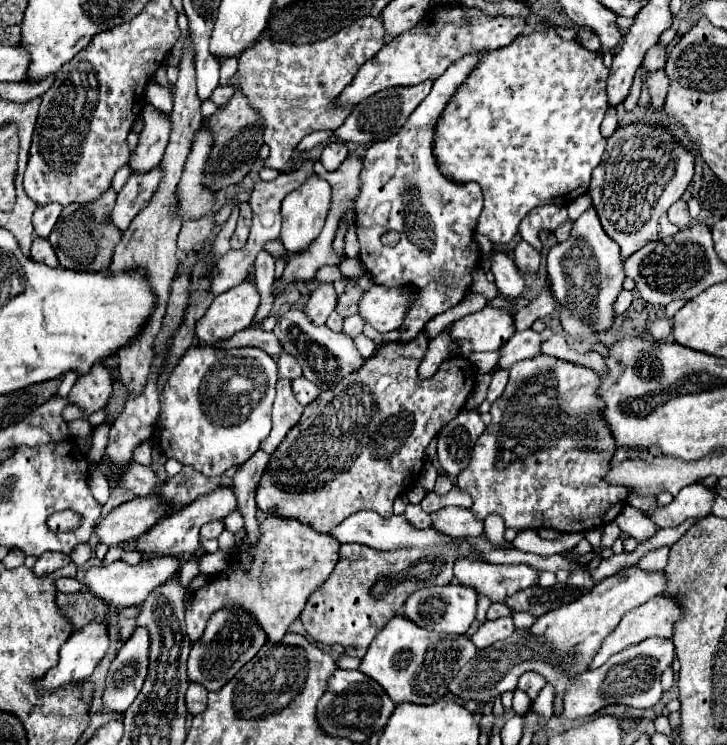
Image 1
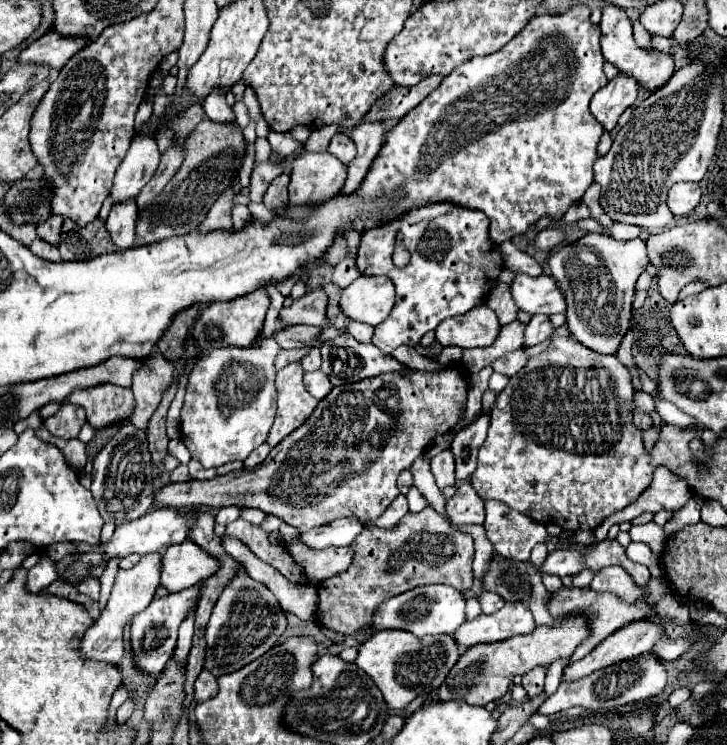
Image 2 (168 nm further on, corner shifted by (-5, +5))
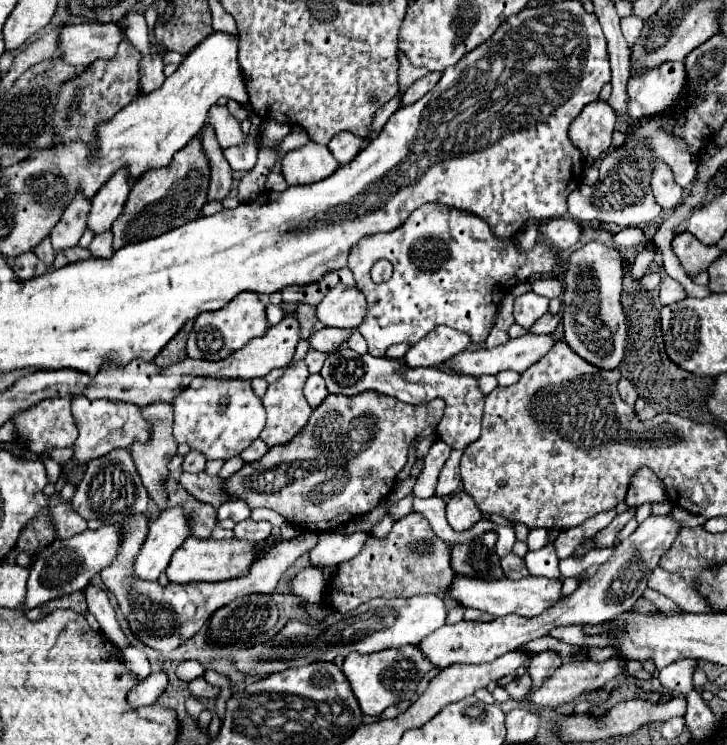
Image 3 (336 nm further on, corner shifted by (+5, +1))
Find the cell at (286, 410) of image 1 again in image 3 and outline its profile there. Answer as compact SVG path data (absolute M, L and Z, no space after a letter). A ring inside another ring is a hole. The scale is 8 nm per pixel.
M298 361L298 363L292 363L290 367L286 367L284 375L274 381L272 385L268 385L268 391L266 395L262 397L262 405L266 409L266 415L268 415L268 421L266 421L266 427L260 435L262 441L266 441L266 445L274 447L274 445L284 445L288 443L310 419L310 413L312 413L312 407L306 403L304 399L304 383L308 379L308 367L304 361Z

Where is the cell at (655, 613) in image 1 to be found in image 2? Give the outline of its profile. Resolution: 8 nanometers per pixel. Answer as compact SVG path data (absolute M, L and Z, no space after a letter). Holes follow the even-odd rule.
M642 619L638 623L628 623L626 627L618 629L614 635L606 637L586 657L582 657L576 663L570 663L564 669L566 673L562 675L562 679L570 681L578 677L586 677L606 665L632 659L642 653L650 653L650 649L658 641L658 635L662 635L662 629L656 623L650 623L648 619Z

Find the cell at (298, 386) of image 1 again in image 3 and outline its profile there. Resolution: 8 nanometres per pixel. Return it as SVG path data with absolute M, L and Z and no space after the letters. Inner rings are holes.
M310 375L308 377L306 387L304 387L304 397L312 409L316 409L328 397L328 389L324 385L322 375Z

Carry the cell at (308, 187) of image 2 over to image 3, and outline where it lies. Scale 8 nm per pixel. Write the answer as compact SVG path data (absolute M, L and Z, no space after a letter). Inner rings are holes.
M308 141L306 145L292 149L282 159L282 173L288 185L308 185L322 181L338 169L338 161L326 145Z

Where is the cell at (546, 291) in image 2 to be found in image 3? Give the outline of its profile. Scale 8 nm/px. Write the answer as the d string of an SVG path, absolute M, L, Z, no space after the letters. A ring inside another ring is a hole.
M532 291L516 297L514 317L516 317L516 323L522 325L524 329L530 329L546 311L548 311L548 299L546 297L540 297Z

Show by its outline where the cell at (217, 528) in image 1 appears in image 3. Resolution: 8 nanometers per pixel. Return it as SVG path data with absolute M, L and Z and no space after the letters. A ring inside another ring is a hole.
M230 499L218 507L218 519L234 519L236 523L250 517L250 507L244 499Z

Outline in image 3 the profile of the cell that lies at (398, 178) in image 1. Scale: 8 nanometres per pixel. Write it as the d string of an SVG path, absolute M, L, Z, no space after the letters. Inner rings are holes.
M422 205L418 207L398 229L392 233L376 233L374 237L364 237L350 253L348 269L354 273L358 285L368 299L368 315L360 323L358 331L370 347L370 355L384 357L386 349L394 343L414 345L426 337L434 327L448 325L456 331L470 335L472 343L484 343L488 333L496 323L496 311L504 295L514 287L530 279L530 275L548 275L554 271L558 261L556 249L550 243L536 241L532 249L522 249L516 237L496 239L486 221L472 213L462 213L448 209L444 205ZM378 259L388 259L394 265L392 279L374 285L370 281L370 269Z

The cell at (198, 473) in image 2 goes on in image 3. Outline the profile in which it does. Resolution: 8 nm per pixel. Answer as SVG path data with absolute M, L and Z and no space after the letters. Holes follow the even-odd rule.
M190 451L182 463L182 469L188 473L200 473L200 471L204 471L204 465L206 465L204 455L200 455L198 451Z

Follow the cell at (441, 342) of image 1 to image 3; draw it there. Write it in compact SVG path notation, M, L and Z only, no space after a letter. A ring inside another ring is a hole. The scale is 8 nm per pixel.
M492 329L492 333L488 335L488 339L486 339L486 347L498 347L498 345L504 345L508 341L508 333L506 331L500 331L500 329Z

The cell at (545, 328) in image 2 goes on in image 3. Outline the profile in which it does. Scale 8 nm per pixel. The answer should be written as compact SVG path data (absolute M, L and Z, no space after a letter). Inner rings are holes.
M546 313L544 317L540 317L540 319L534 323L534 327L530 329L530 333L538 333L538 335L540 335L540 333L554 333L554 331L558 329L560 321L562 321L560 315Z

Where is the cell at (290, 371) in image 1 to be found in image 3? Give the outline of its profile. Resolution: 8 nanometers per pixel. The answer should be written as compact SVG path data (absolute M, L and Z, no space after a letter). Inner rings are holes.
M310 351L308 355L306 355L306 365L308 365L308 369L310 369L310 373L320 373L320 369L322 369L322 365L324 365L324 361L326 361L326 357L328 355L324 355L324 353L318 353L318 351Z

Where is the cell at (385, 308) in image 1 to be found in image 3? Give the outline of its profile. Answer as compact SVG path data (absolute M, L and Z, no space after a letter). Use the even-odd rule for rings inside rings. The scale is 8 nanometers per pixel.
M336 285L316 307L316 317L326 327L358 327L366 315L366 297L354 287Z

